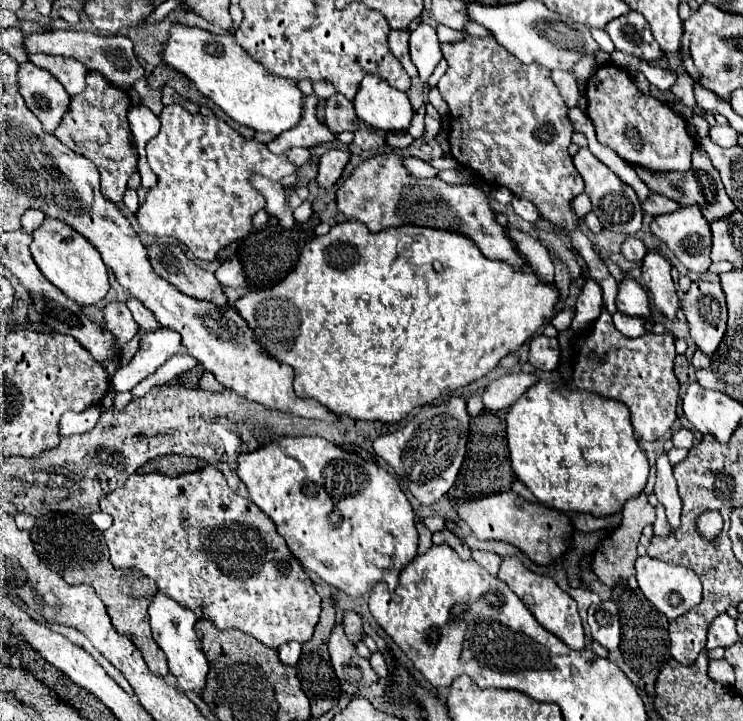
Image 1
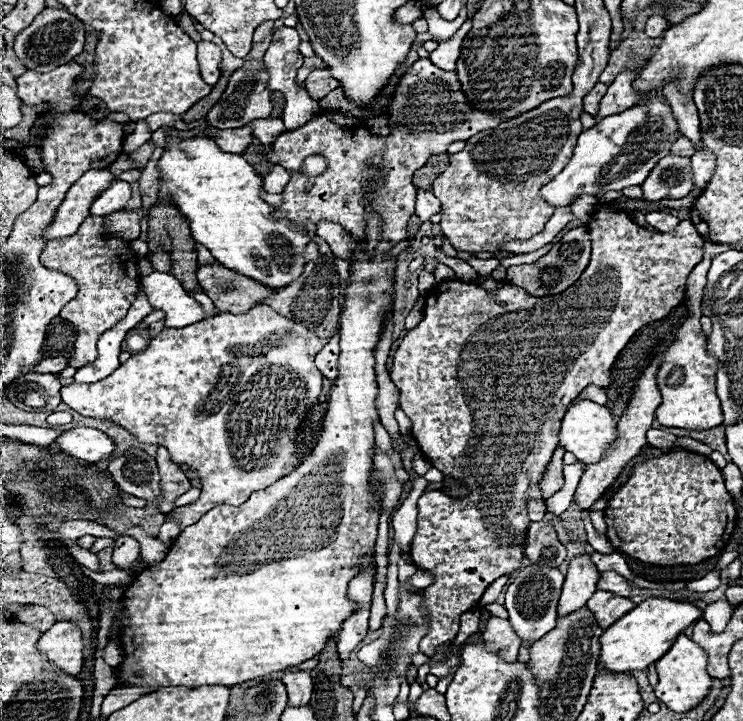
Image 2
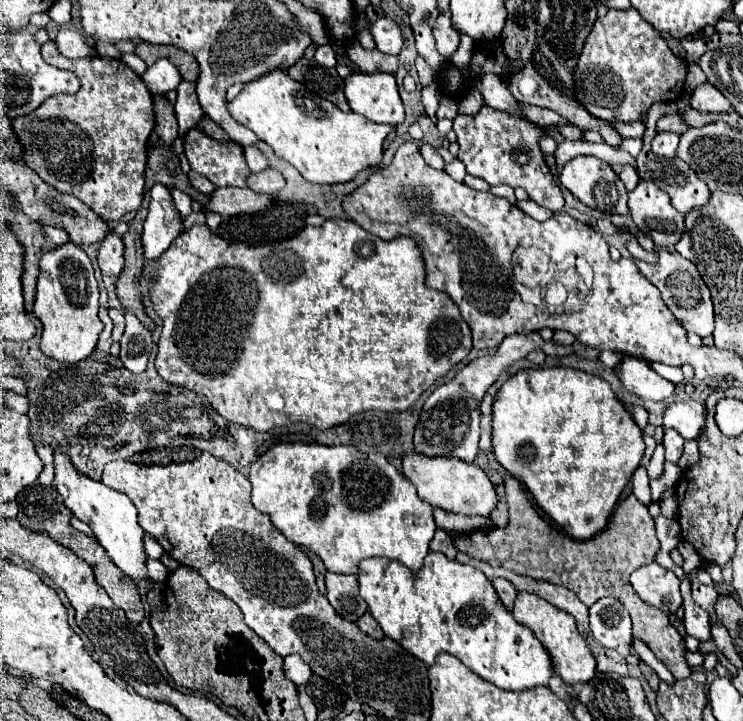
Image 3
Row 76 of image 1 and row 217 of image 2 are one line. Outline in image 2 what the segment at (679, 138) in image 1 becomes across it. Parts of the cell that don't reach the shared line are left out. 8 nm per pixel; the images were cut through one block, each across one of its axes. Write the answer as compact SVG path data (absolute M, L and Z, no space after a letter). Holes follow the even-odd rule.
M600 204L594 214L592 220L588 222L590 228L590 240L592 240L592 260L588 264L588 268L584 270L584 274L580 276L580 280L576 284L572 284L568 290L560 292L560 294L552 294L552 296L528 296L522 288L516 288L512 284L504 284L502 290L498 290L496 300L490 300L488 292L480 286L480 284L464 284L458 280L450 280L450 282L442 282L438 286L434 286L426 298L426 308L424 308L424 318L422 322L410 330L400 348L394 354L394 370L390 372L390 378L394 380L394 384L400 390L400 408L408 414L408 418L412 420L412 436L416 438L420 450L426 454L426 458L432 462L434 468L442 470L444 474L450 474L454 478L460 478L462 482L470 484L470 494L462 500L452 500L440 490L431 490L424 492L418 498L418 530L416 536L412 540L412 548L410 548L410 556L416 564L416 568L420 570L428 570L430 574L436 576L436 582L430 584L428 588L424 588L424 606L430 608L430 632L428 636L420 642L420 652L426 656L434 656L438 652L440 646L452 642L460 630L460 616L468 610L472 610L478 600L482 598L484 590L500 576L504 574L512 574L520 568L520 560L522 560L522 544L524 544L524 536L526 530L530 526L528 514L526 514L526 500L530 498L542 498L540 490L538 490L538 482L552 458L554 448L558 446L558 432L560 432L560 418L564 416L564 410L568 410L568 404L590 384L606 388L612 382L612 368L614 362L618 358L618 354L626 348L626 344L632 340L632 336L646 326L648 322L660 320L664 318L674 306L680 304L680 300L684 298L684 286L686 286L686 278L692 272L692 268L696 266L696 262L700 262L702 258L702 244L704 238L698 234L696 226L690 220L682 220L674 230L670 232L650 232L644 230L642 226L638 226L626 212L616 210L614 206L608 204Z

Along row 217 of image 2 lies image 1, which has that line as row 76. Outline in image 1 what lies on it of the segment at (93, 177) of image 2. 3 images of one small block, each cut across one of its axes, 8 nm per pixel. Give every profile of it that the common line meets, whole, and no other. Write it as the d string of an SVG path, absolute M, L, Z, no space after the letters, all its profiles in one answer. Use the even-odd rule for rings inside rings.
M30 54L30 62L48 70L66 88L70 96L84 92L88 70L78 60L52 54Z

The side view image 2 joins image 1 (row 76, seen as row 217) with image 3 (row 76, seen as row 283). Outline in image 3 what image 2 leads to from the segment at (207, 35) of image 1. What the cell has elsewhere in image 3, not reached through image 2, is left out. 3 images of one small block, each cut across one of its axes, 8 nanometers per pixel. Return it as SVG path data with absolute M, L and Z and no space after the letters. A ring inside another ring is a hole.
M280 68L244 84L244 90L228 102L228 112L262 142L272 146L280 158L296 166L308 182L316 184L348 182L360 170L380 164L382 142L394 128L370 122L354 112L344 114L336 104L310 92Z

